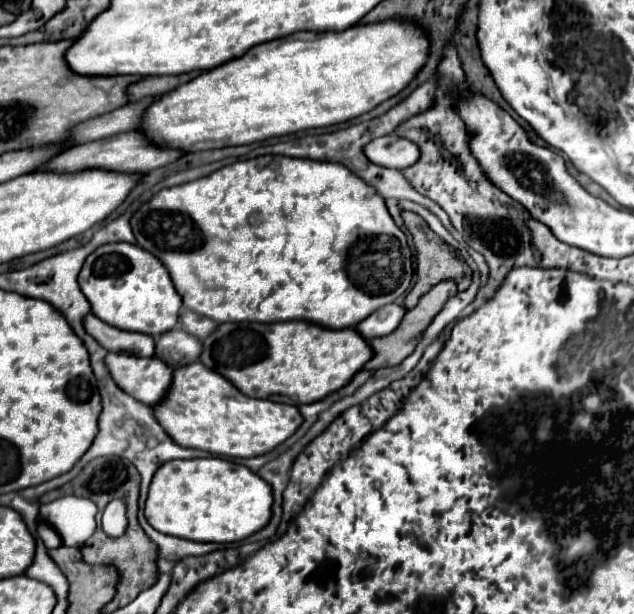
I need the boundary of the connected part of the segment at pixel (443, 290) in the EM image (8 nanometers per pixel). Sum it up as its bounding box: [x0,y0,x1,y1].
[366,282,458,370]

